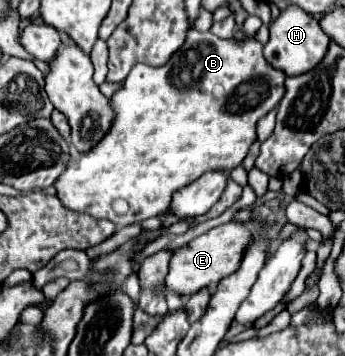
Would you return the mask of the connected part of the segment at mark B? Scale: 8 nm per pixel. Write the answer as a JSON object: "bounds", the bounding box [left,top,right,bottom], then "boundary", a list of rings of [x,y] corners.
{"bounds":[54,27,286,229],"boundary":[[[192,27],[184,47],[162,67],[134,65],[122,87],[110,97],[114,119],[106,137],[90,151],[80,153],[54,183],[56,197],[66,209],[98,220],[107,219],[121,229],[164,213],[170,207],[172,195],[190,185],[194,177],[206,173],[206,169],[232,171],[242,163],[256,139],[256,121],[284,97],[286,75],[272,69],[262,57],[262,45],[254,39],[238,45],[234,39],[222,41],[210,31],[200,33]]]}

